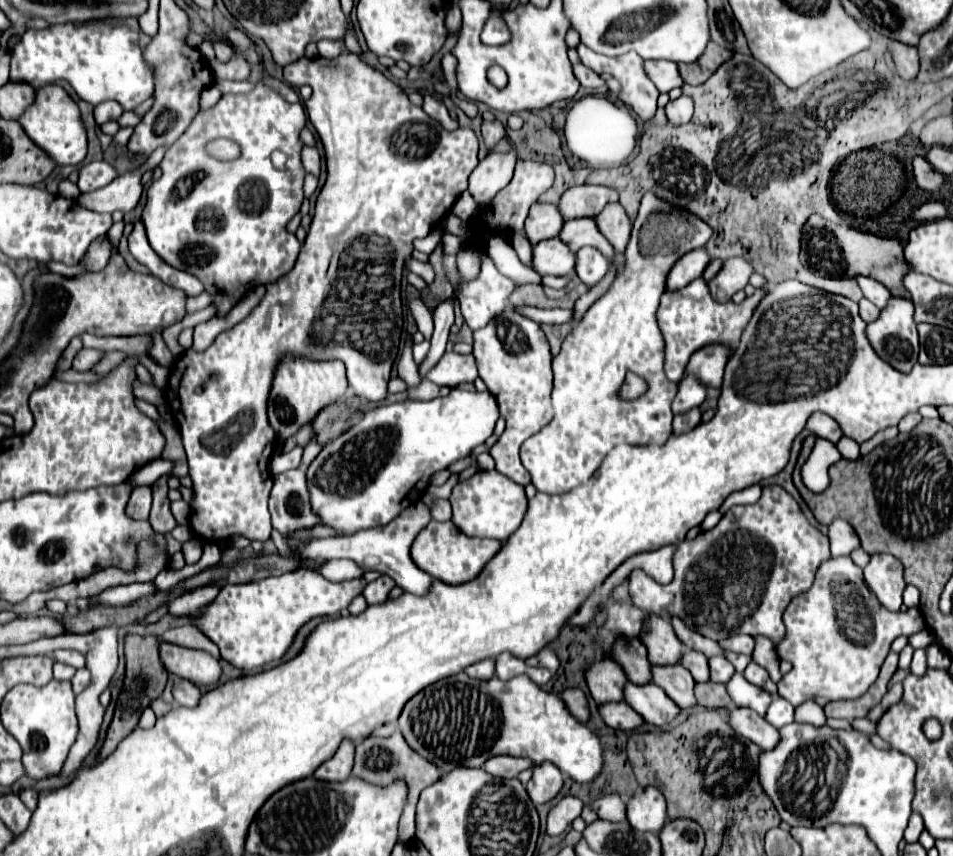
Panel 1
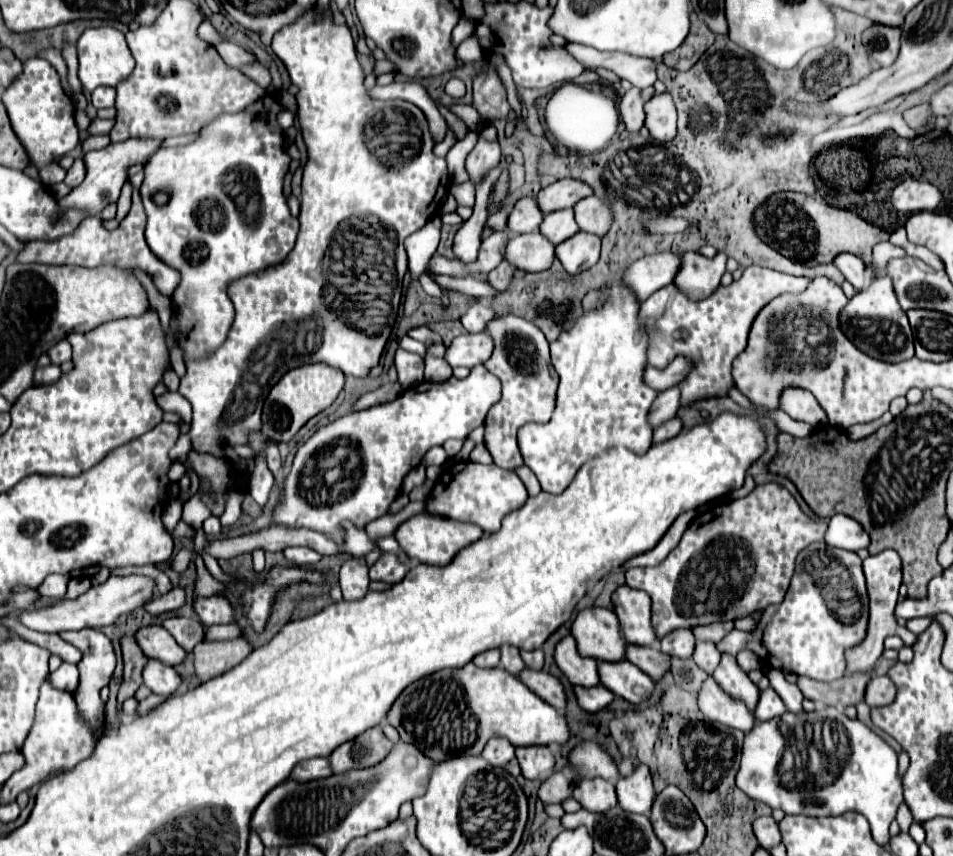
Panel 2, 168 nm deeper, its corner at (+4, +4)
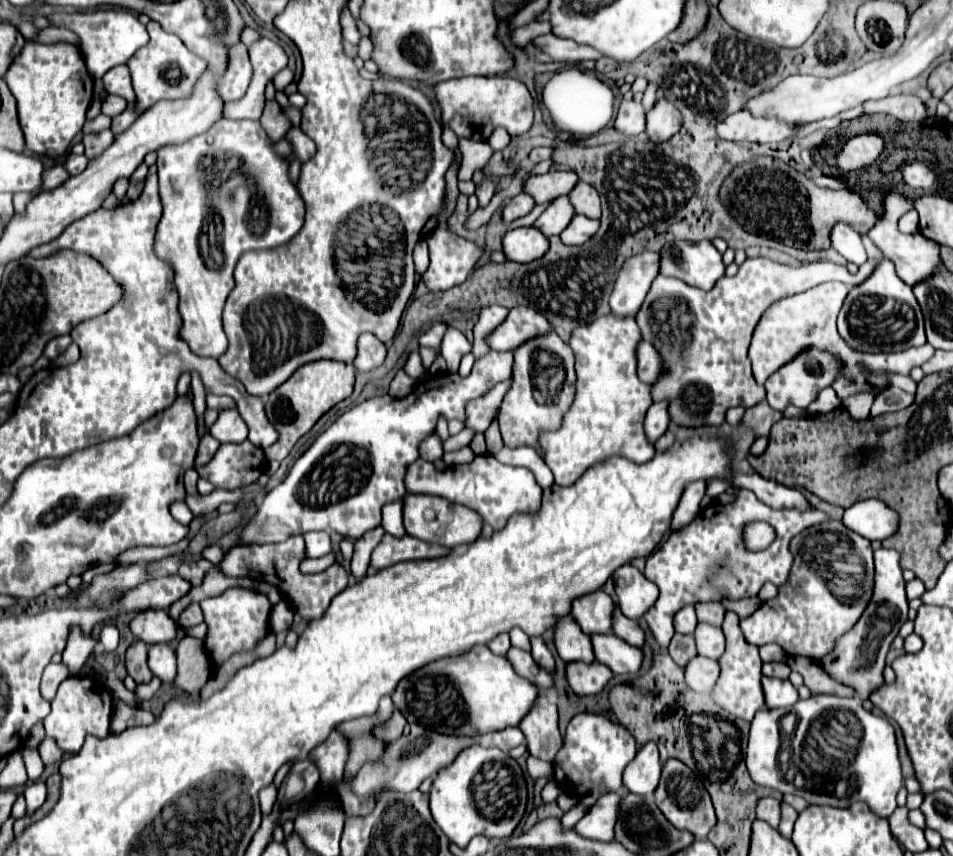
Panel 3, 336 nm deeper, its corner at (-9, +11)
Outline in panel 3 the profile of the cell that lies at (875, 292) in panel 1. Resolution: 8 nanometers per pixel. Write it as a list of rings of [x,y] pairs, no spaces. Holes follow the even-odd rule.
[[[836,223],[830,229],[830,247],[836,249],[846,261],[862,265],[866,263],[866,251],[860,235],[846,223]]]

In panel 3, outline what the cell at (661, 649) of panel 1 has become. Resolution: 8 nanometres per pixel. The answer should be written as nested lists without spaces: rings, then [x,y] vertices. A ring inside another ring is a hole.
[[[632,563],[622,565],[614,575],[614,589],[622,613],[630,619],[642,617],[658,599],[658,587],[650,583]]]

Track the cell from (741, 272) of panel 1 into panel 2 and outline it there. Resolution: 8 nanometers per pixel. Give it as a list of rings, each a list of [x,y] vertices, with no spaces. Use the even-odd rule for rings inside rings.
[[[687,252],[675,284],[693,300],[709,298],[727,272],[727,254],[719,252],[715,258],[703,258],[697,252]]]

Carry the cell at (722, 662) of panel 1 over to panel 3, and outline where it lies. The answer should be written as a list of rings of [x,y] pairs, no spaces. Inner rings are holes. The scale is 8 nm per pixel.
[[[698,623],[694,631],[698,655],[718,659],[724,653],[724,633],[720,627],[710,627],[708,623]]]

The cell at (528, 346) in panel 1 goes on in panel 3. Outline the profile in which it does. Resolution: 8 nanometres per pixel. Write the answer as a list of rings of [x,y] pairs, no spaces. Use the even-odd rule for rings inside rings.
[[[552,331],[534,337],[514,351],[514,383],[502,399],[500,407],[500,433],[506,447],[532,447],[540,451],[538,439],[542,431],[556,431],[562,425],[566,409],[576,395],[574,355],[570,347]]]

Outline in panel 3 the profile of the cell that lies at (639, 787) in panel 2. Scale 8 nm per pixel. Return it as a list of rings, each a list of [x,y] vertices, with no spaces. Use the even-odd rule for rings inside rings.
[[[654,741],[646,743],[640,747],[636,753],[636,759],[628,763],[624,771],[624,785],[628,791],[638,793],[638,795],[652,795],[654,789],[658,787],[662,763],[658,757],[658,747]]]

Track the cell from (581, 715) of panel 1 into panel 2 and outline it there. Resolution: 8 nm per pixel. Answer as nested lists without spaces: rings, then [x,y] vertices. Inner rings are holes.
[[[523,670],[519,674],[521,682],[525,682],[525,686],[529,686],[539,698],[543,698],[547,704],[551,704],[553,708],[557,708],[561,714],[565,714],[567,708],[567,694],[565,694],[565,686],[561,684],[559,678],[545,674],[545,672],[537,672],[537,670]]]

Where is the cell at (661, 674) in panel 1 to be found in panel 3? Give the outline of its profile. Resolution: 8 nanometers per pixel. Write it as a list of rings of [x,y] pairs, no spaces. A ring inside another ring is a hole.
[[[616,605],[616,611],[614,611],[614,633],[630,645],[636,645],[636,647],[644,645],[644,633],[642,633],[638,621],[626,619],[626,615],[622,615],[618,605]]]

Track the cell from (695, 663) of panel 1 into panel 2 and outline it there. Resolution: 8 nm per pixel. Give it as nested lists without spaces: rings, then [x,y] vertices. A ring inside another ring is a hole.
[[[673,630],[661,638],[661,652],[675,658],[691,658],[695,650],[695,636],[691,630]]]

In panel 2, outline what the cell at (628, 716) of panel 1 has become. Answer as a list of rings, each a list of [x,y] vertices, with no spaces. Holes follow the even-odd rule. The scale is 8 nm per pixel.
[[[575,686],[575,696],[577,696],[579,706],[587,712],[599,712],[615,700],[613,692],[609,692],[605,686],[595,686],[595,688]]]

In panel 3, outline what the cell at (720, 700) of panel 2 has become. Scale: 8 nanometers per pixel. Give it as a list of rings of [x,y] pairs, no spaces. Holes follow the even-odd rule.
[[[696,655],[684,667],[684,681],[690,689],[708,695],[714,687],[714,673],[718,673],[718,663],[714,659]]]

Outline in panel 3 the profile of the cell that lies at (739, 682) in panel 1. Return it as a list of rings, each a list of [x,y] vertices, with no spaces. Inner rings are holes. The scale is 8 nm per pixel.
[[[726,611],[726,619],[722,623],[722,631],[726,637],[726,649],[724,649],[722,657],[718,659],[720,677],[718,677],[718,683],[714,685],[714,691],[710,693],[710,697],[718,707],[730,711],[732,715],[746,719],[746,721],[752,721],[756,711],[764,707],[764,691],[760,685],[762,659],[758,655],[758,647],[754,647],[752,643],[746,643],[738,621],[740,619],[734,611]]]

